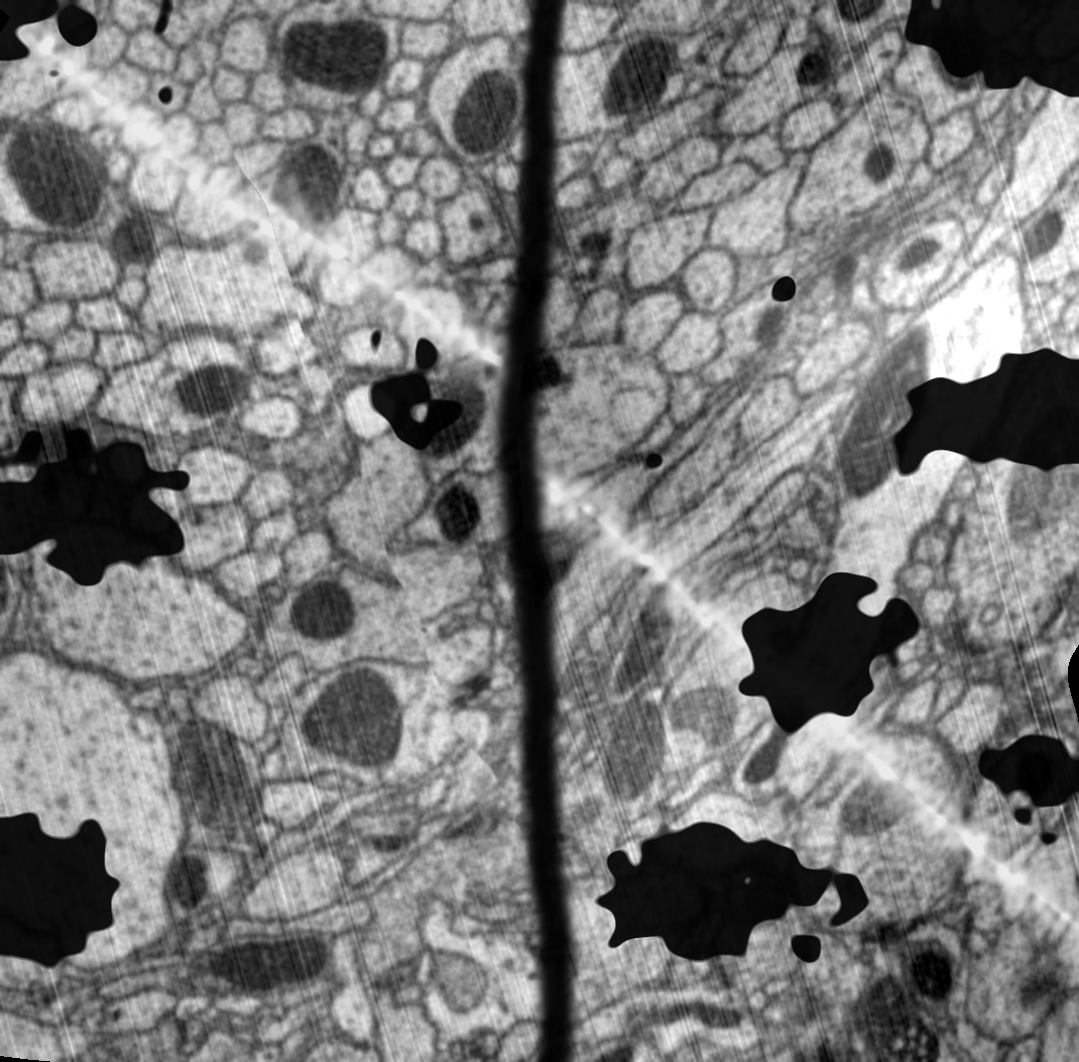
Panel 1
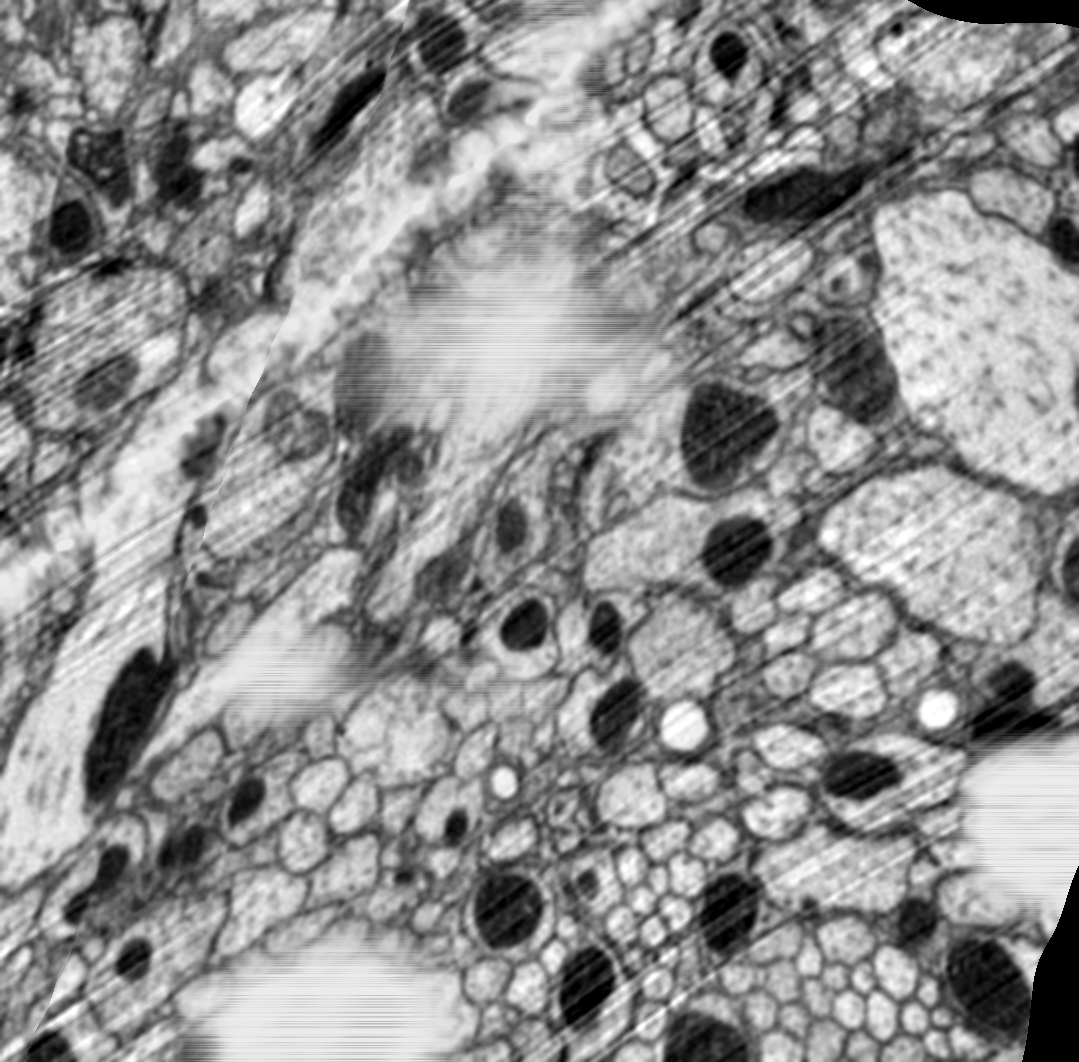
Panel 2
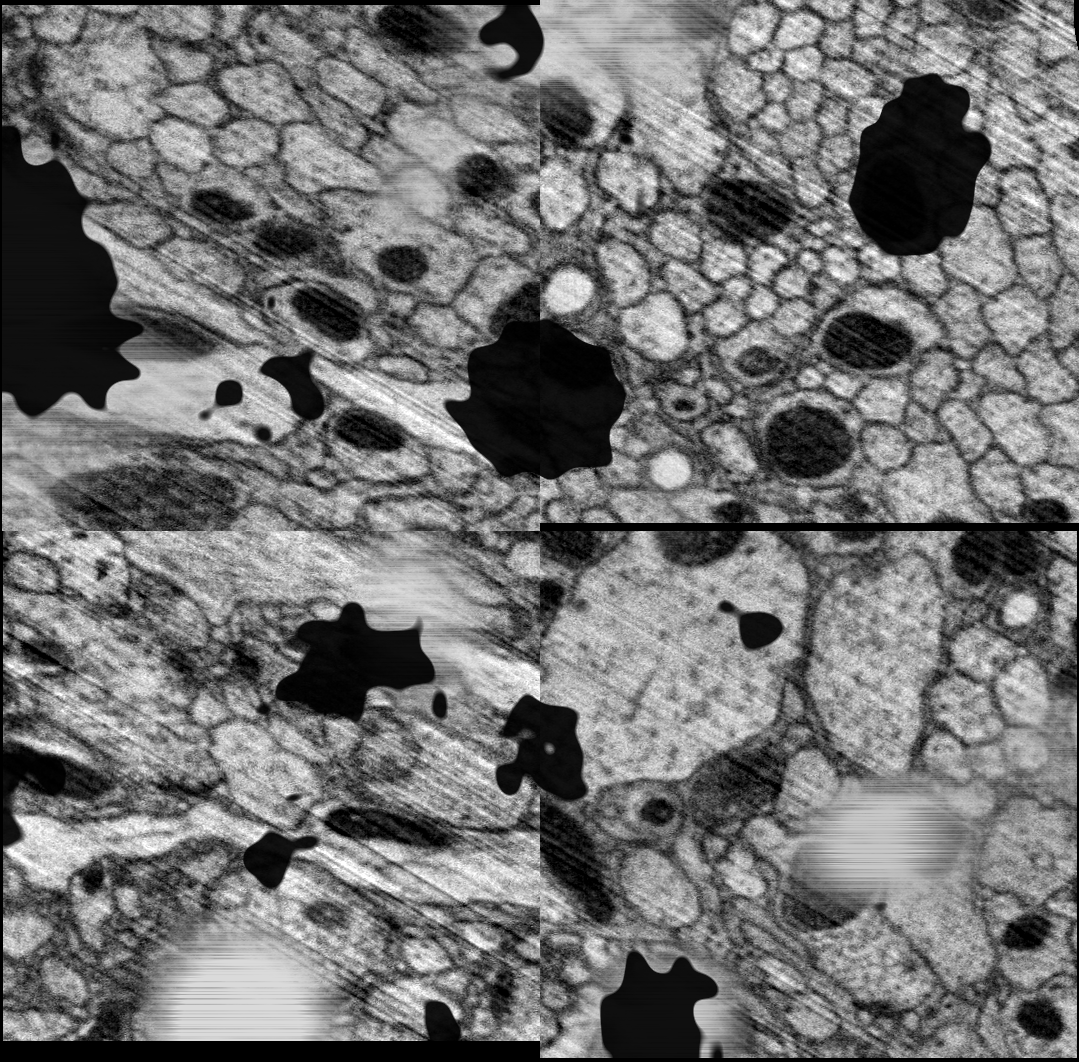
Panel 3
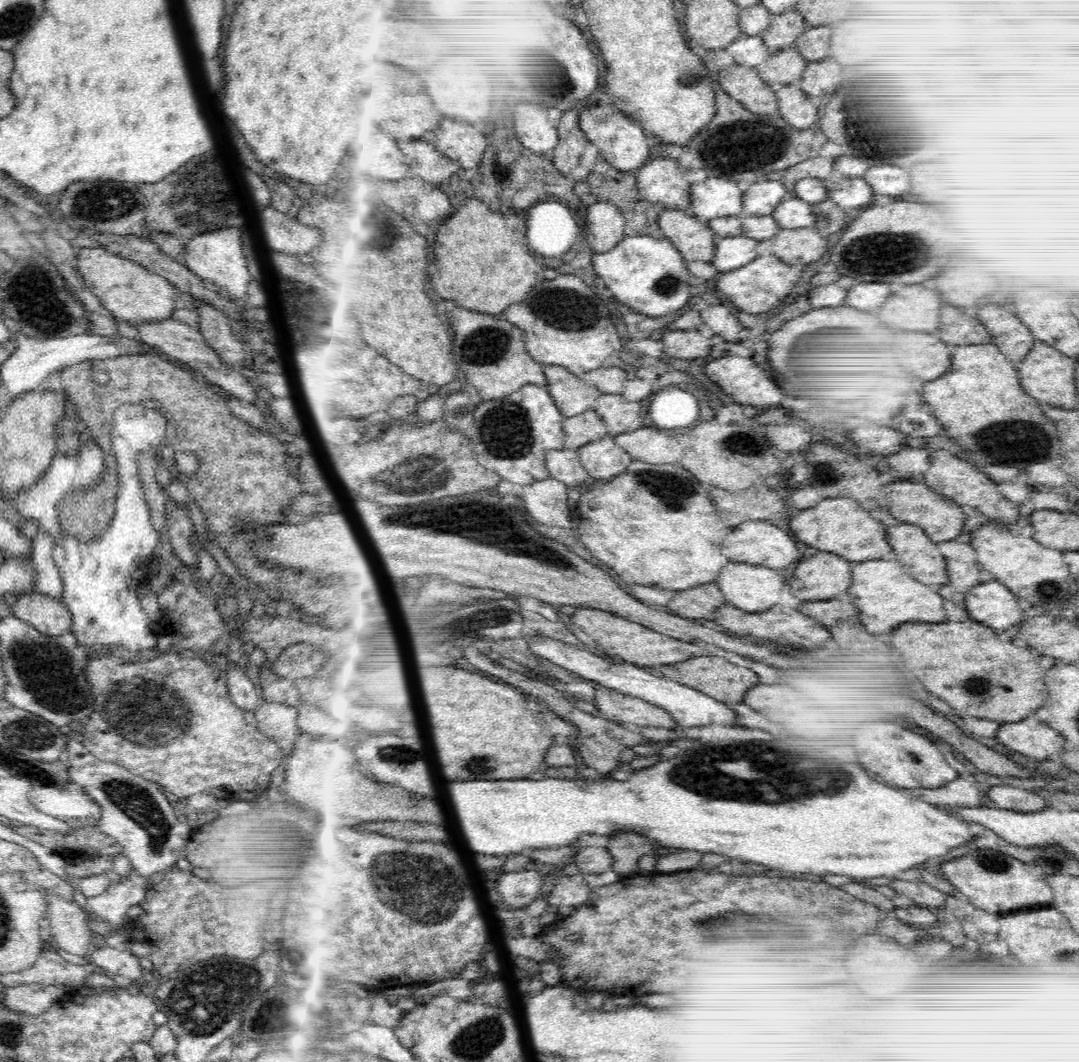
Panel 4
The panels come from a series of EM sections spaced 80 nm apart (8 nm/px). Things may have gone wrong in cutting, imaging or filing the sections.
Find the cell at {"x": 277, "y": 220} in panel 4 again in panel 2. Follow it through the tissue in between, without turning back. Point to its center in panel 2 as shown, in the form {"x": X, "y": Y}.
{"x": 788, "y": 470}

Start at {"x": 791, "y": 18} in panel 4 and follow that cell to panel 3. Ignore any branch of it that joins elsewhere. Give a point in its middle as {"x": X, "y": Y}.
{"x": 807, "y": 98}

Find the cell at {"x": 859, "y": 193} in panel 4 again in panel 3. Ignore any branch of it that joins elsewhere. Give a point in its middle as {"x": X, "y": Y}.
{"x": 841, "y": 264}

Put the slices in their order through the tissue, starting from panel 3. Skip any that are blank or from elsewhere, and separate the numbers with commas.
3, 2, 1, 4

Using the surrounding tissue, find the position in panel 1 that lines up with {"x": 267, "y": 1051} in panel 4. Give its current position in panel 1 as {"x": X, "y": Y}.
{"x": 966, "y": 990}

